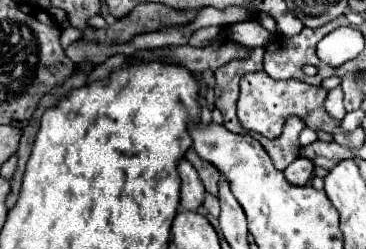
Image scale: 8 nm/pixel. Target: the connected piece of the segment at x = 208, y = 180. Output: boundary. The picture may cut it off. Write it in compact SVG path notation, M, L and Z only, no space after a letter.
M190 149L190 151L186 153L186 159L188 159L188 161L194 165L194 169L198 171L198 175L200 175L206 191L212 193L214 197L218 197L218 181L220 181L220 175L216 173L216 169L212 169L212 165L208 165L208 161L200 159L194 149Z

